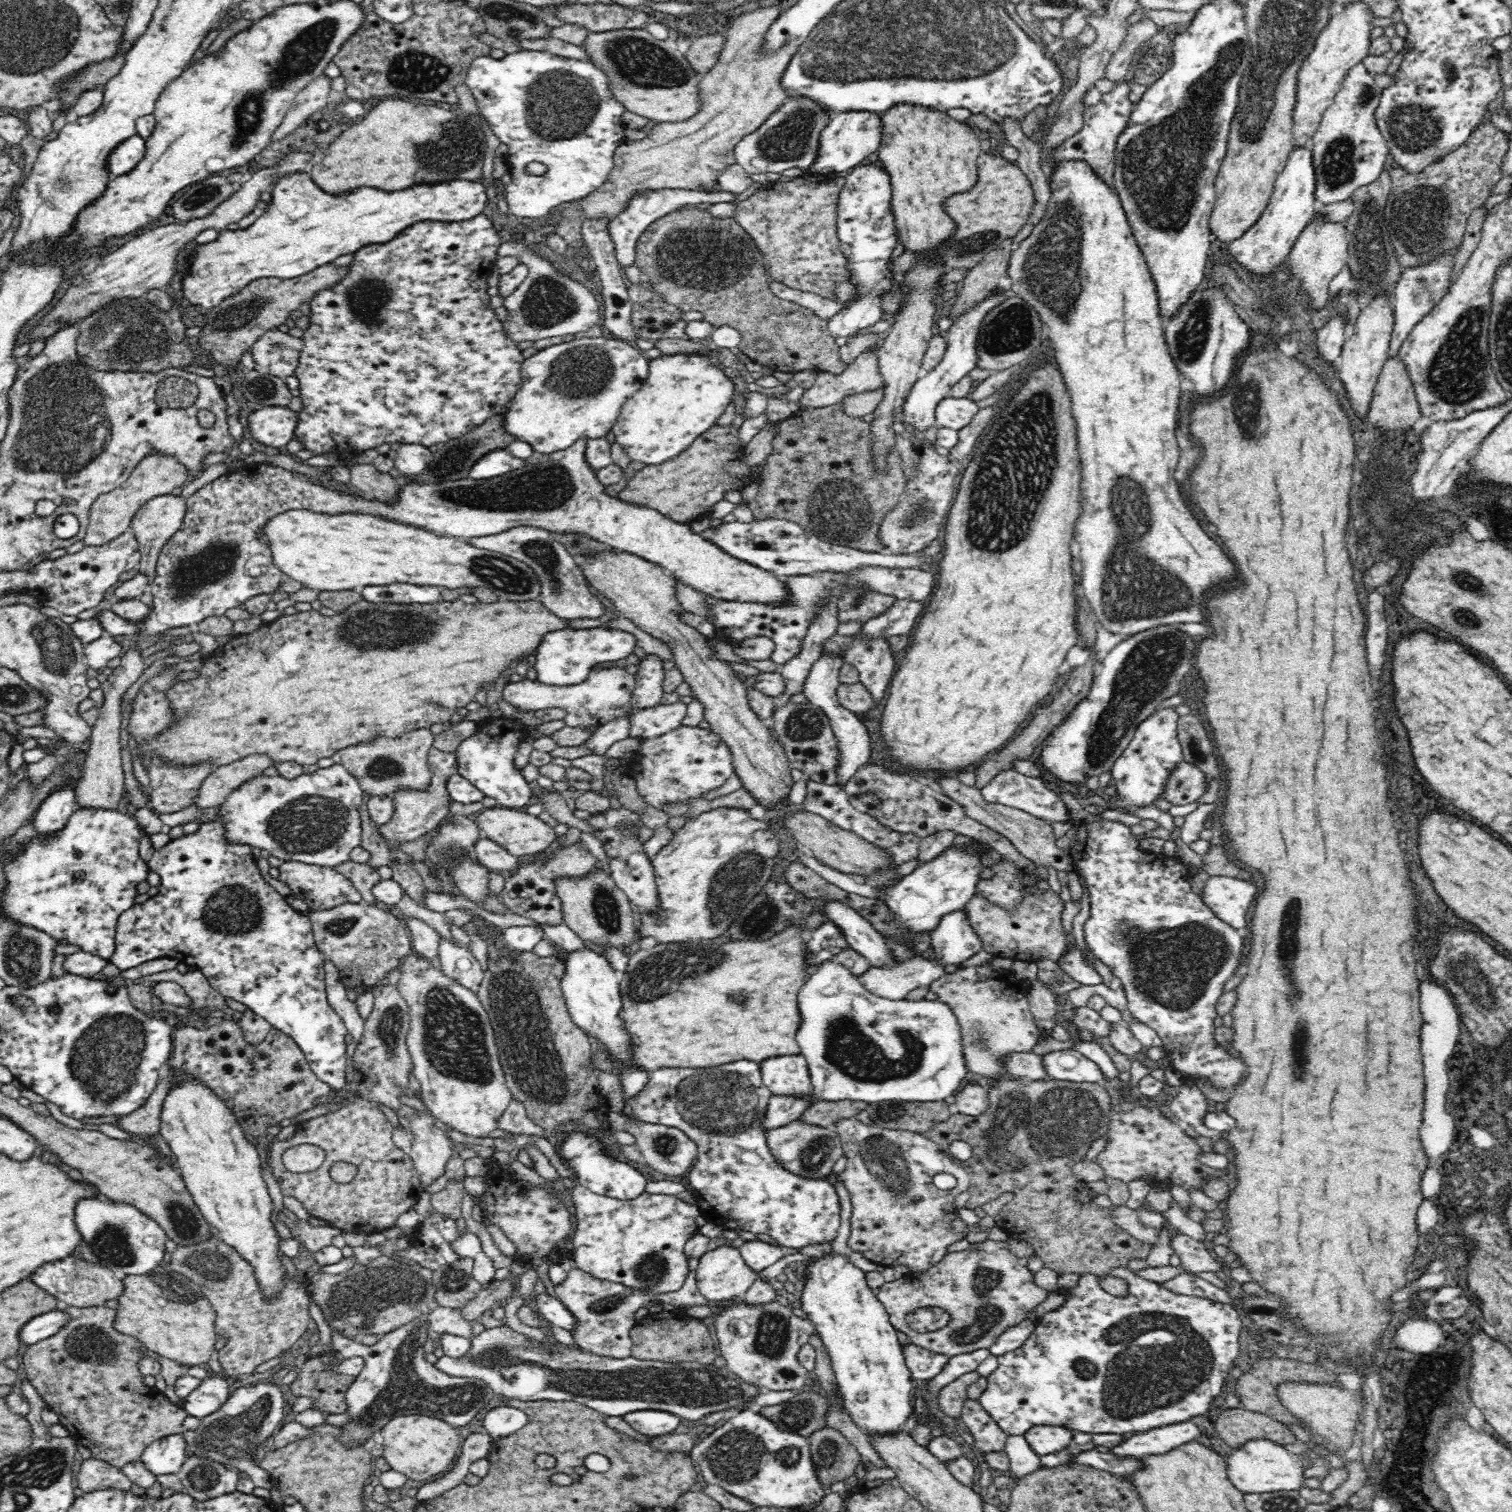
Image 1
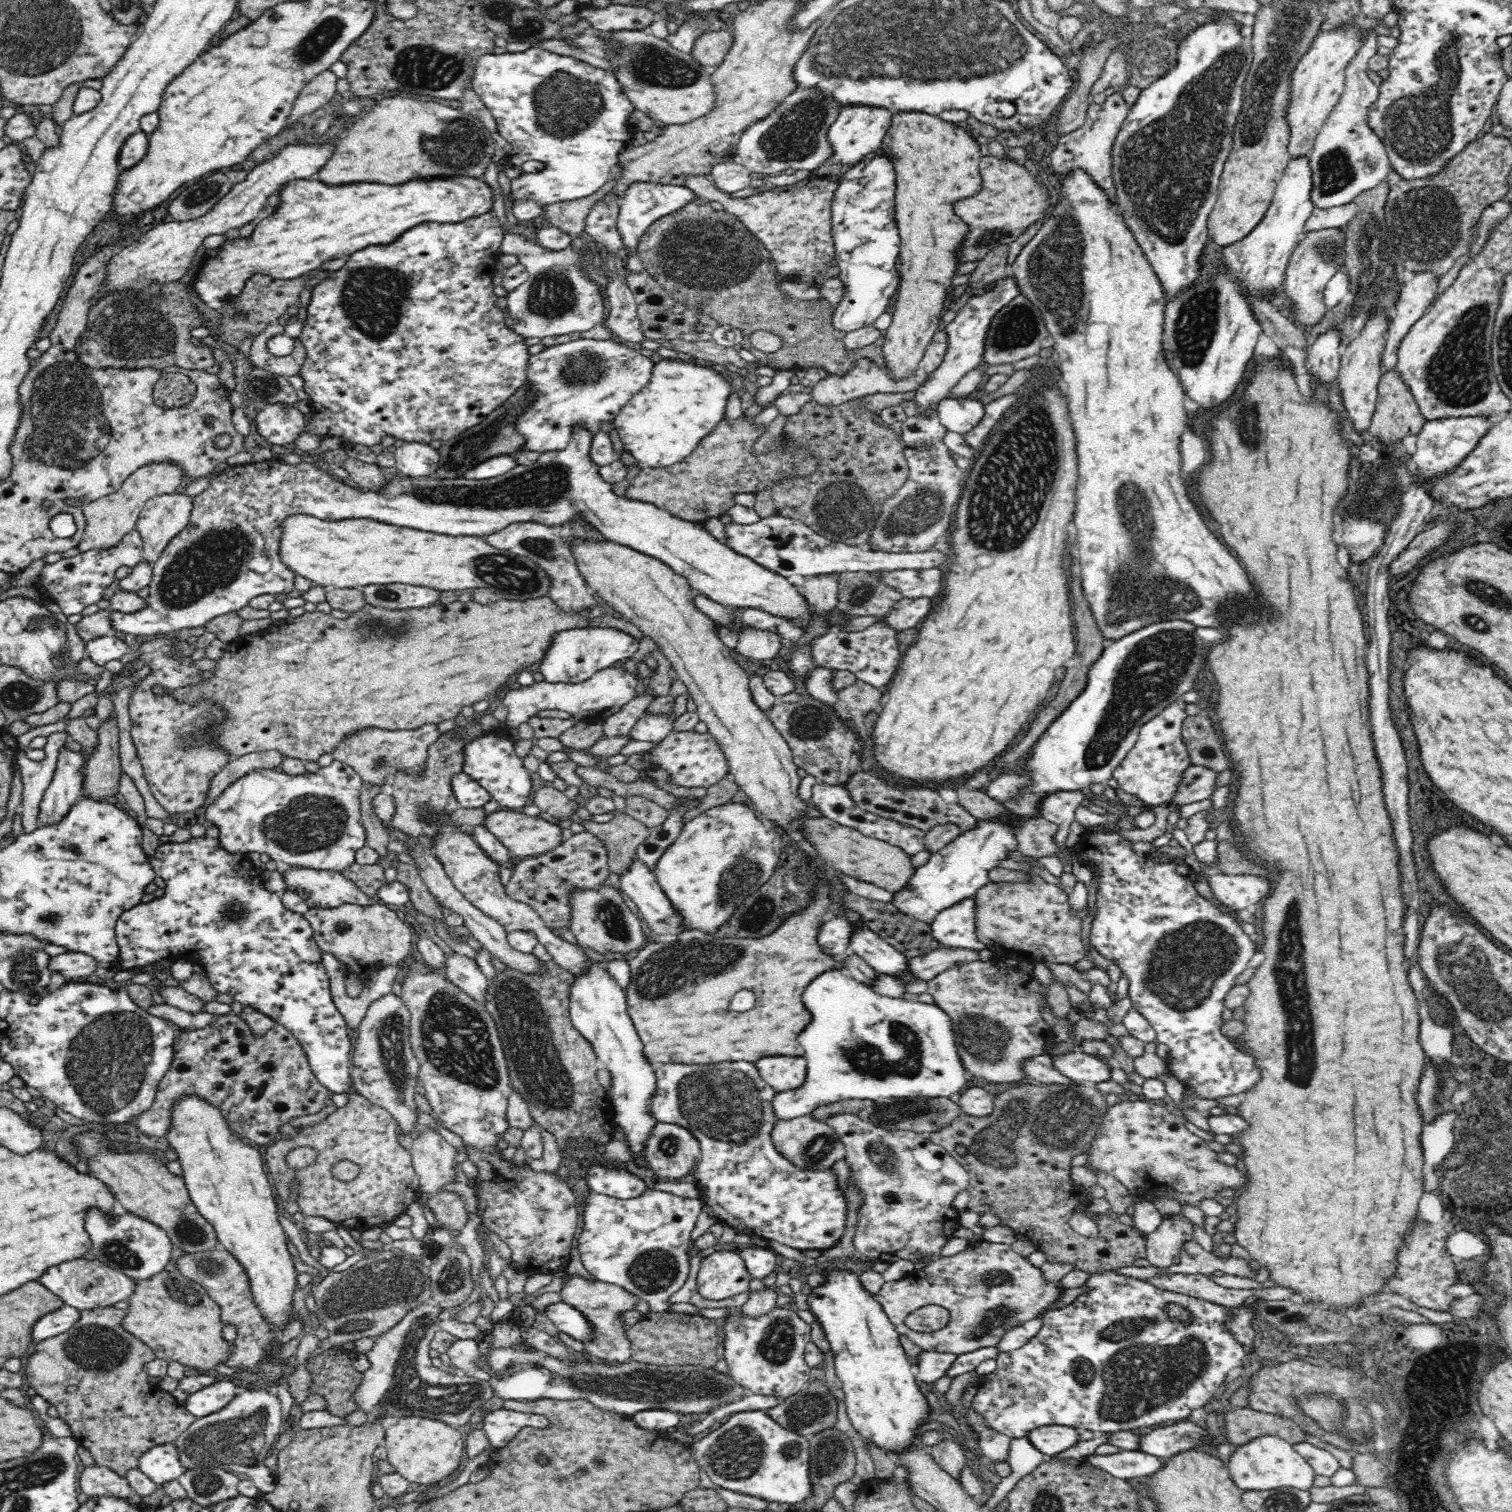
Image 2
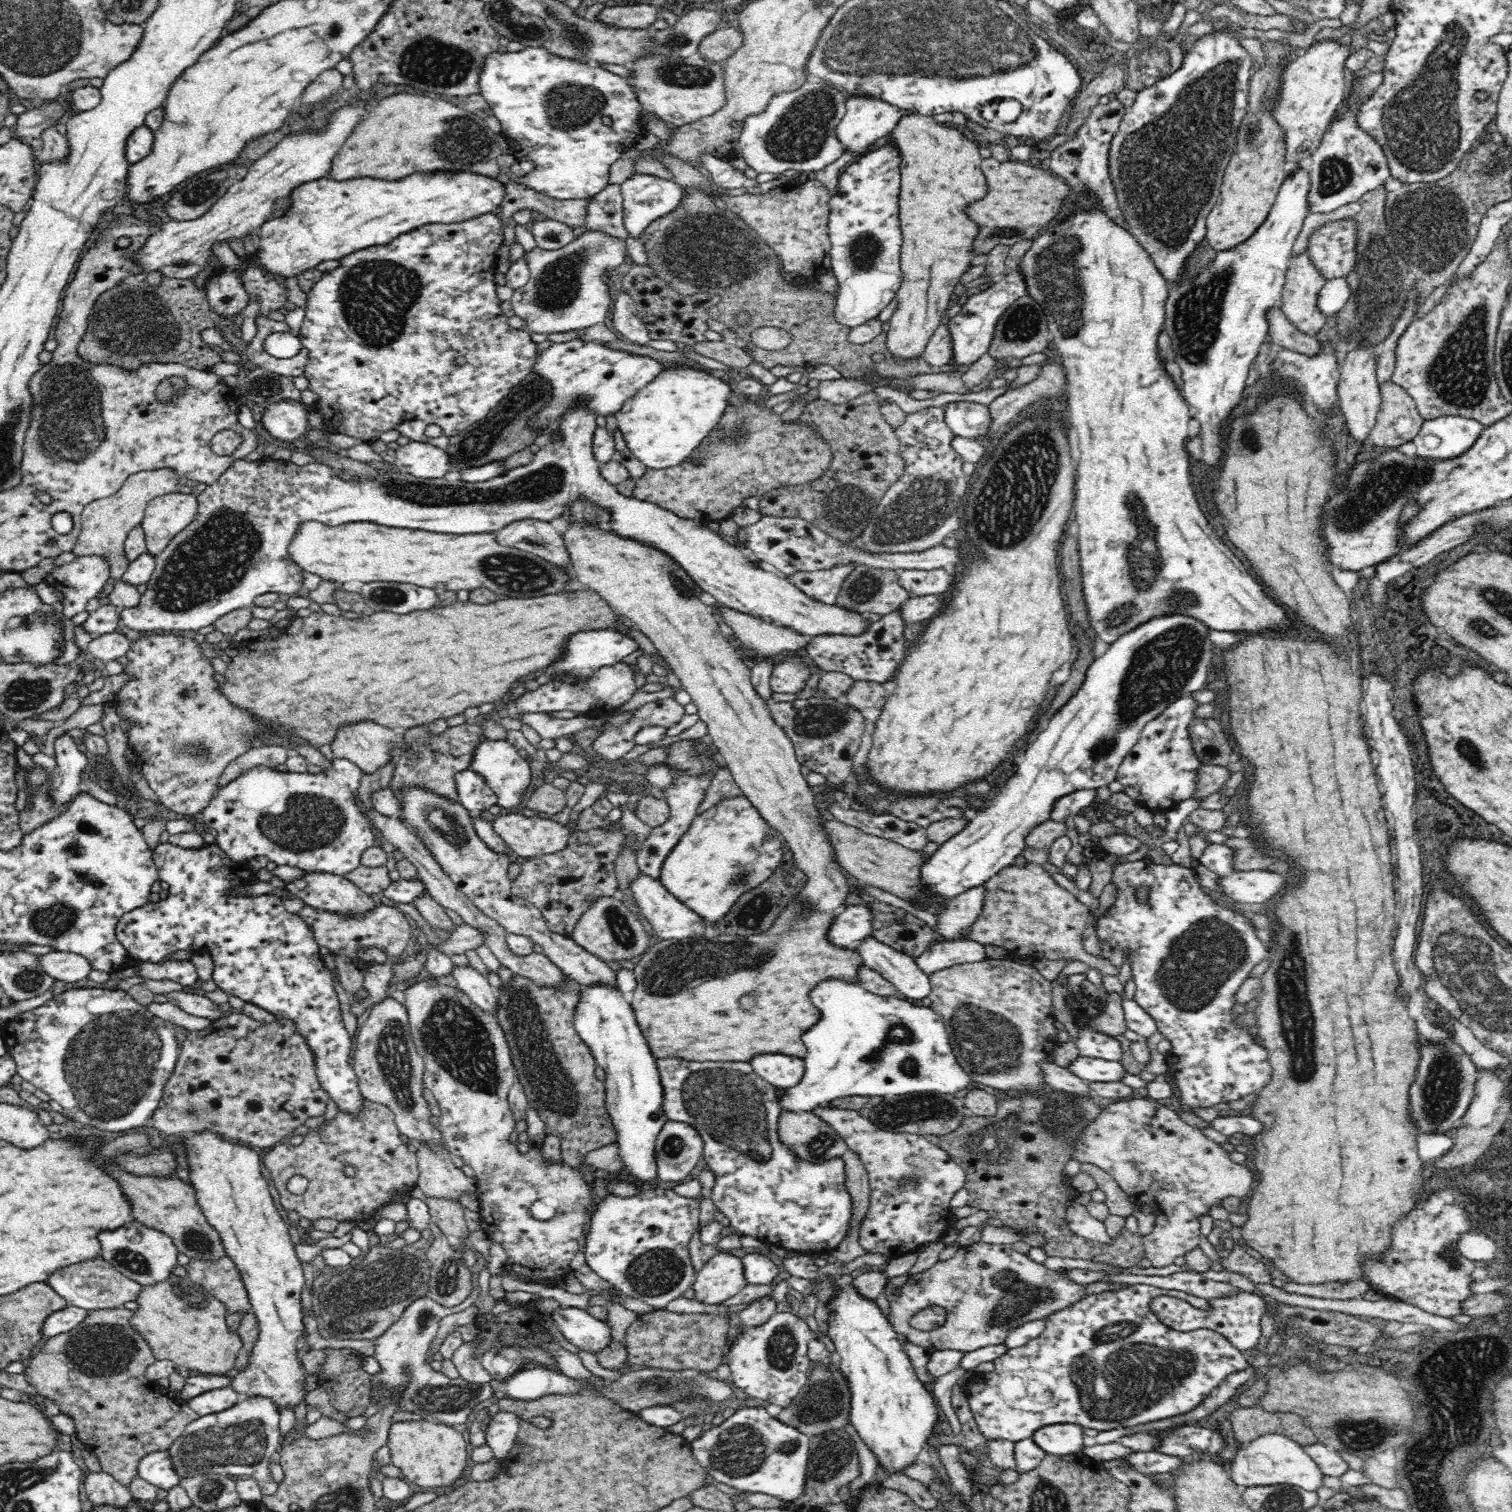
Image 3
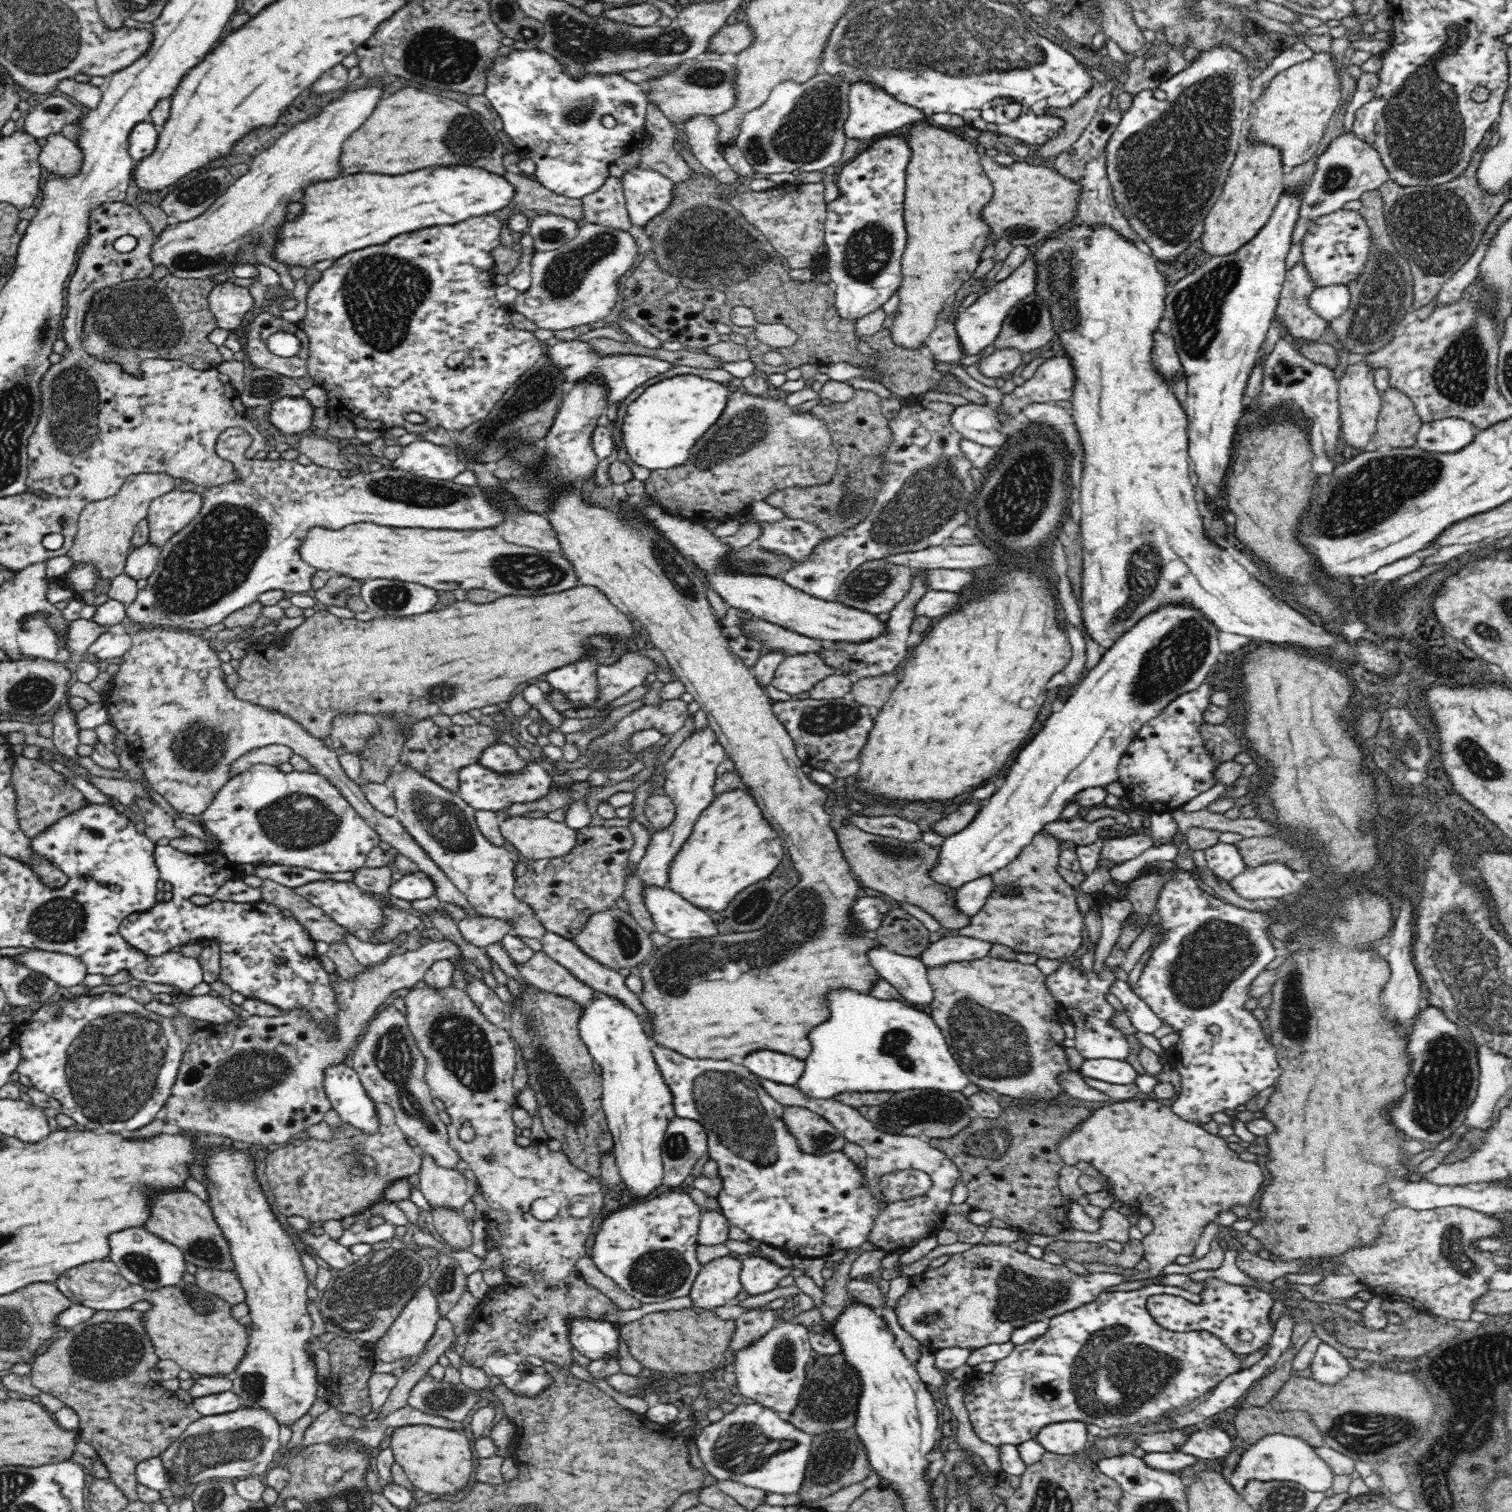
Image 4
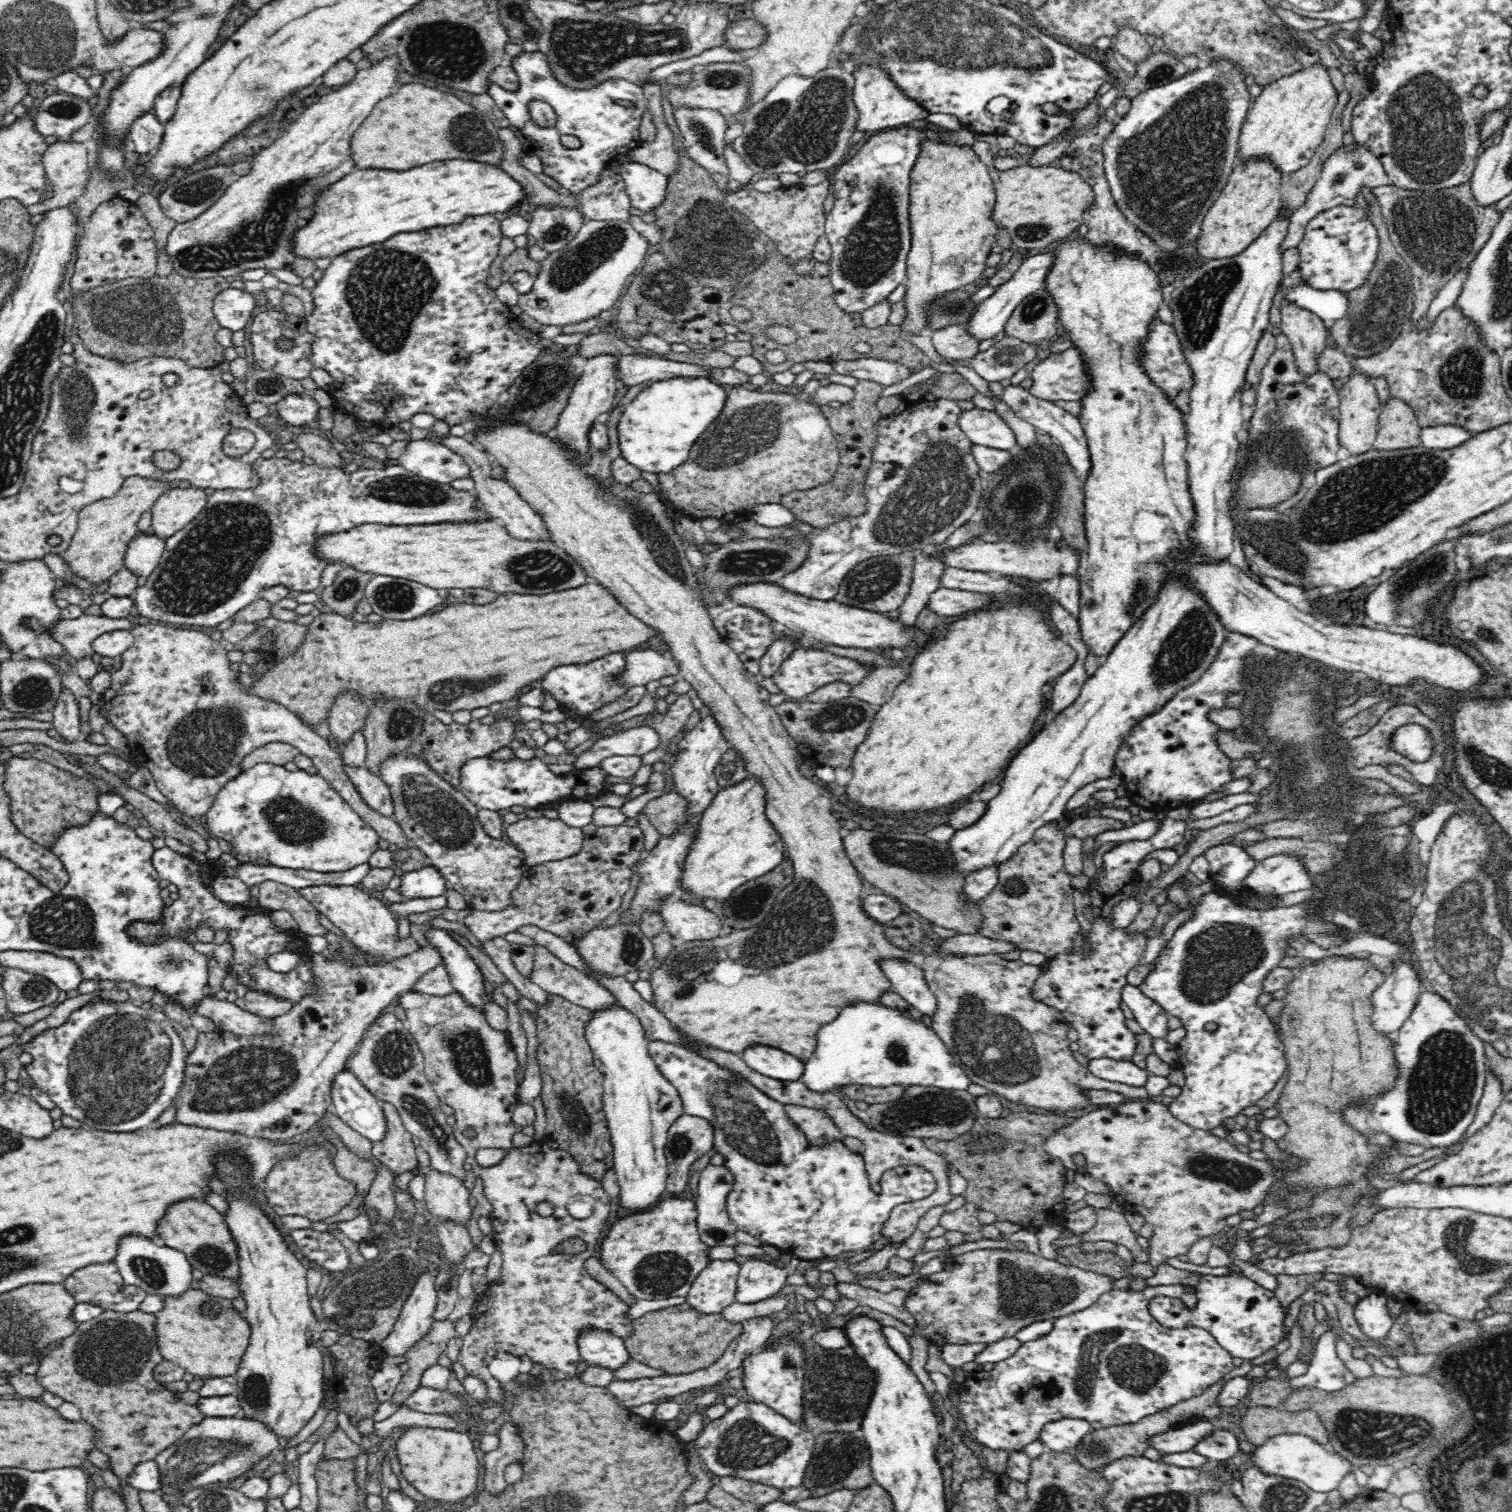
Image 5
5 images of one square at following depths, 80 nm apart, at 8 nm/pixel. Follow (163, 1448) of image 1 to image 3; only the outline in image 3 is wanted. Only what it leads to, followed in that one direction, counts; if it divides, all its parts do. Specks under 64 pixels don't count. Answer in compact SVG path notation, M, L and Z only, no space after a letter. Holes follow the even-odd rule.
M168 1448L150 1452L150 1454L139 1460L137 1474L146 1482L168 1491L168 1488L179 1484L181 1479L171 1460Z

